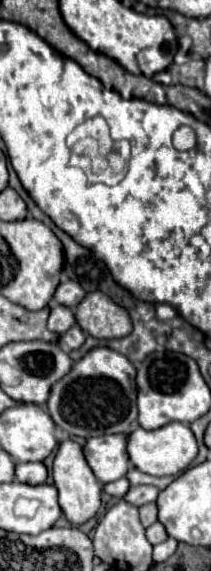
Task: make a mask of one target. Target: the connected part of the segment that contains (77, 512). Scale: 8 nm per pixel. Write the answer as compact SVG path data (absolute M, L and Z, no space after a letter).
M72 439L60 441L58 453L54 457L54 485L56 485L58 493L60 493L60 499L58 499L60 507L62 507L64 515L66 515L66 519L72 525L82 525L84 521L94 517L96 511L100 509L100 491L102 491L102 485L94 477L88 461L84 457L82 445L78 445Z

